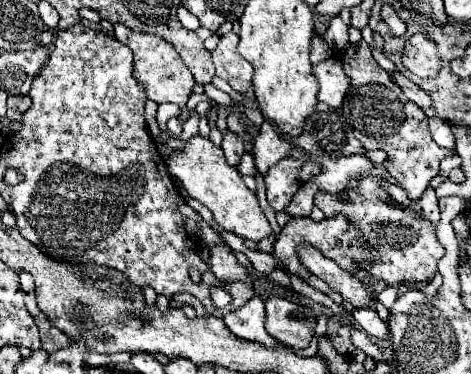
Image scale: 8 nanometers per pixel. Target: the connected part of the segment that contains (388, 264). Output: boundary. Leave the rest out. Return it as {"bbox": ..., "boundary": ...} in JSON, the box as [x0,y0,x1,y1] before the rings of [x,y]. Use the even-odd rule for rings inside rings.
{"bbox":[314,176,446,286],"boundary":[[[366,176],[358,180],[358,186],[346,188],[346,200],[342,200],[342,194],[318,192],[314,204],[324,212],[326,218],[336,214],[346,216],[348,222],[356,226],[358,232],[368,240],[368,246],[378,252],[378,258],[368,268],[376,280],[408,286],[430,282],[438,274],[438,262],[446,252],[436,238],[436,226],[424,216],[412,216],[406,208],[396,206],[390,200],[392,198],[384,186],[384,178]]]}

